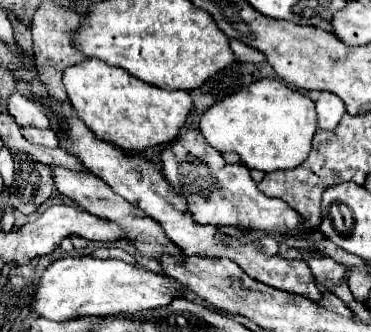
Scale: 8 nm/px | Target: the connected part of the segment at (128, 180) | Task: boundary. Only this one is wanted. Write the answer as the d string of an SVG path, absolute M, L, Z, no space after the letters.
M49 104L59 118L65 118L67 124L67 136L59 138L61 140L61 148L65 148L67 152L75 154L89 170L93 170L97 176L101 176L117 194L121 194L127 202L131 202L133 206L141 208L149 218L157 220L167 236L187 254L187 256L211 256L211 258L229 258L235 264L239 264L251 278L273 286L277 290L285 290L285 292L293 292L293 294L301 294L313 302L323 300L323 292L319 290L315 276L311 272L311 268L307 266L307 262L303 260L285 260L279 256L267 258L259 252L259 242L241 242L239 238L227 238L225 234L219 234L215 226L201 226L193 220L191 212L185 208L185 200L175 196L171 192L171 186L167 184L165 176L161 170L149 166L143 158L131 158L121 154L113 144L107 144L103 140L95 140L95 134L83 124L83 120L79 120L79 116L75 116L75 110L59 104Z

